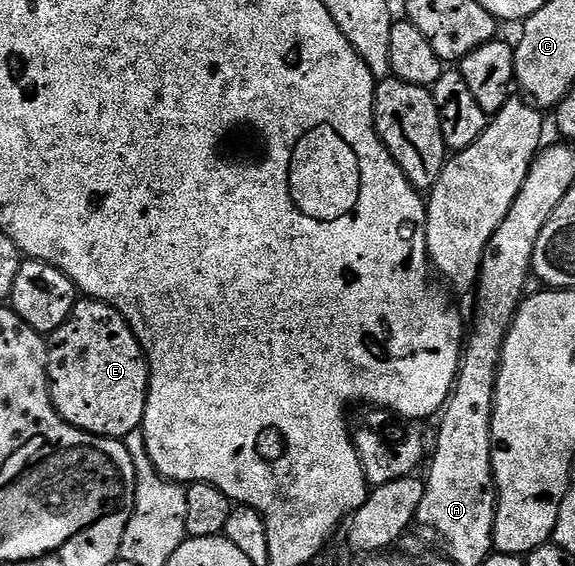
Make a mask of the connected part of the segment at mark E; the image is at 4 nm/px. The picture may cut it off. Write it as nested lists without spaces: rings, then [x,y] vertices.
[[[77,300],[66,323],[48,341],[48,393],[61,419],[87,433],[123,439],[143,426],[148,402],[148,359],[117,309],[101,301]]]

